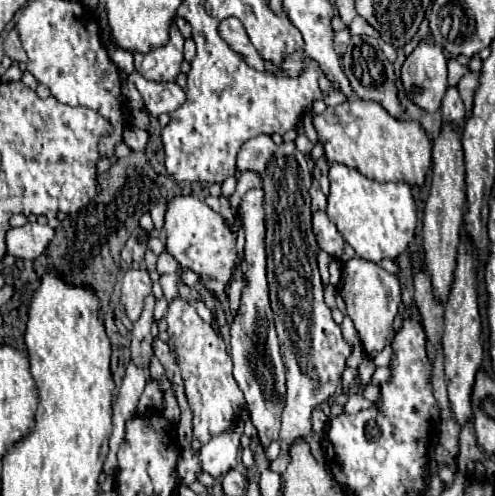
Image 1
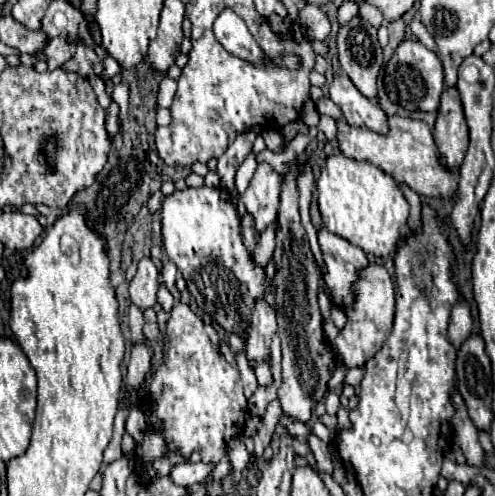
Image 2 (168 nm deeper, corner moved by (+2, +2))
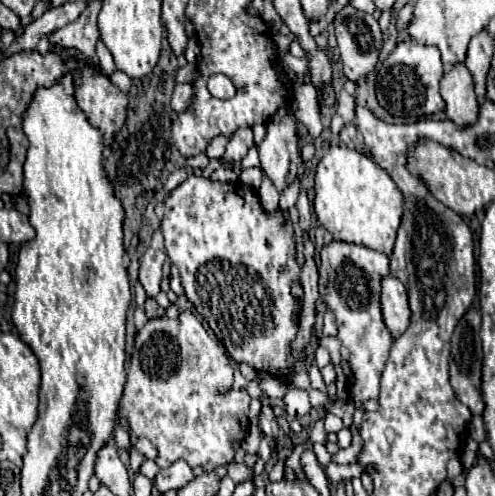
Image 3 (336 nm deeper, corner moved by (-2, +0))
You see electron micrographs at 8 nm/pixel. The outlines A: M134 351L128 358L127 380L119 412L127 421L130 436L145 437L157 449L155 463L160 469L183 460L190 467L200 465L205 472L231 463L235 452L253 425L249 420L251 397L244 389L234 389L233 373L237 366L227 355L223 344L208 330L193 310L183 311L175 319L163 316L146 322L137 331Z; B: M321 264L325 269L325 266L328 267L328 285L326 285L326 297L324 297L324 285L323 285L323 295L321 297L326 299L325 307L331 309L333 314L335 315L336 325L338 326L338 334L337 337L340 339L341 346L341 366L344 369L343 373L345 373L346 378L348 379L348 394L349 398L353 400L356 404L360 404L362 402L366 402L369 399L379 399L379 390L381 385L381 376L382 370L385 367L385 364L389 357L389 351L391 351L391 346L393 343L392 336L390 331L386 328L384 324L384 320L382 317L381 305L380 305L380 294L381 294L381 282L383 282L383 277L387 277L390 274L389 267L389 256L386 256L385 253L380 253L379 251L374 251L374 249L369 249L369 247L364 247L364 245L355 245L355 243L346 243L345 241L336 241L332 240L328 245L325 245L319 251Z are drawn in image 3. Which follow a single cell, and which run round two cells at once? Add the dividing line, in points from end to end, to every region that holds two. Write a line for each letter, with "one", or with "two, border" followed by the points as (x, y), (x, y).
A: one
B: one

